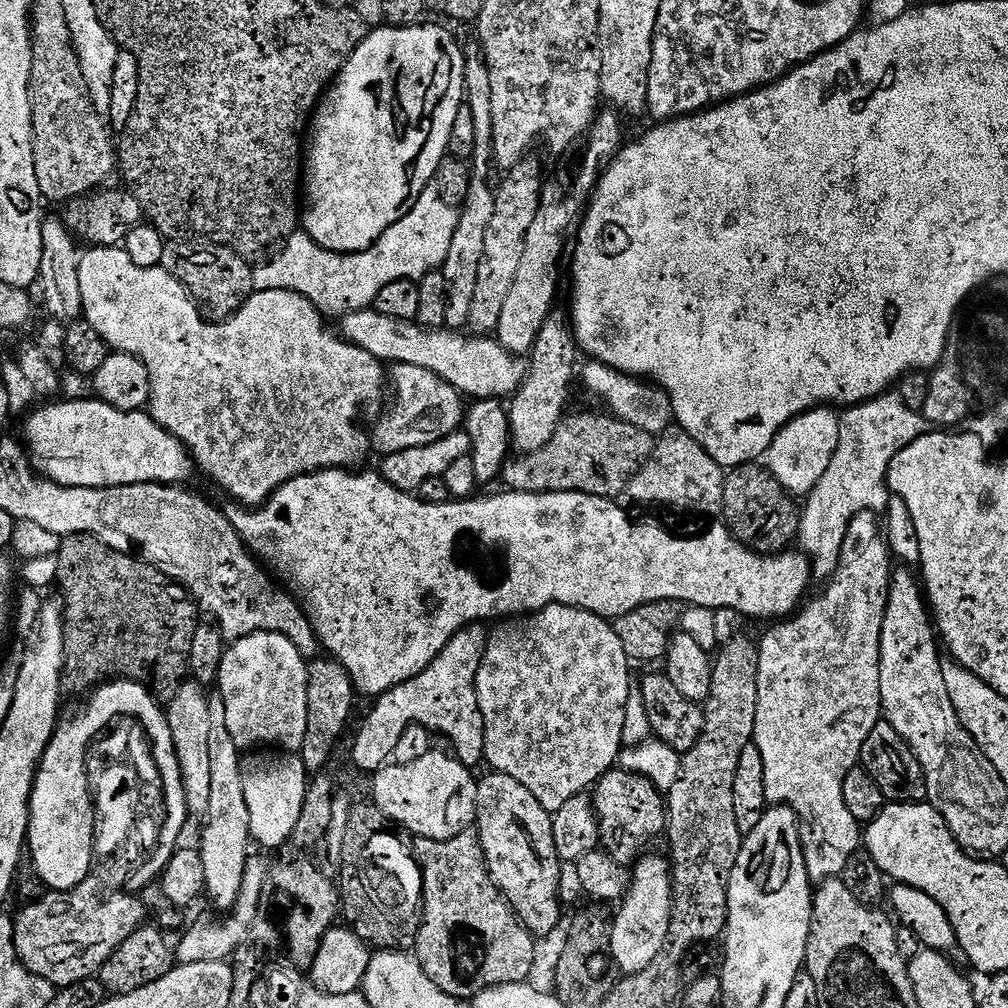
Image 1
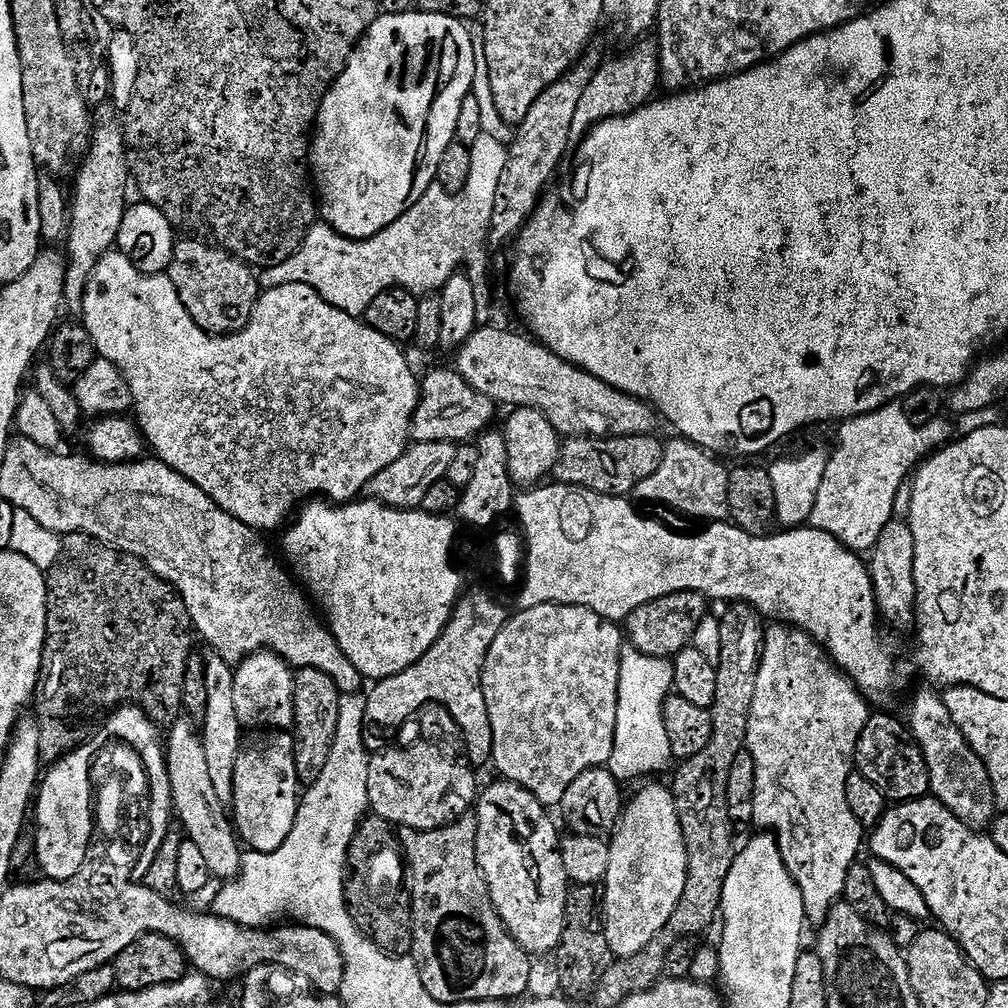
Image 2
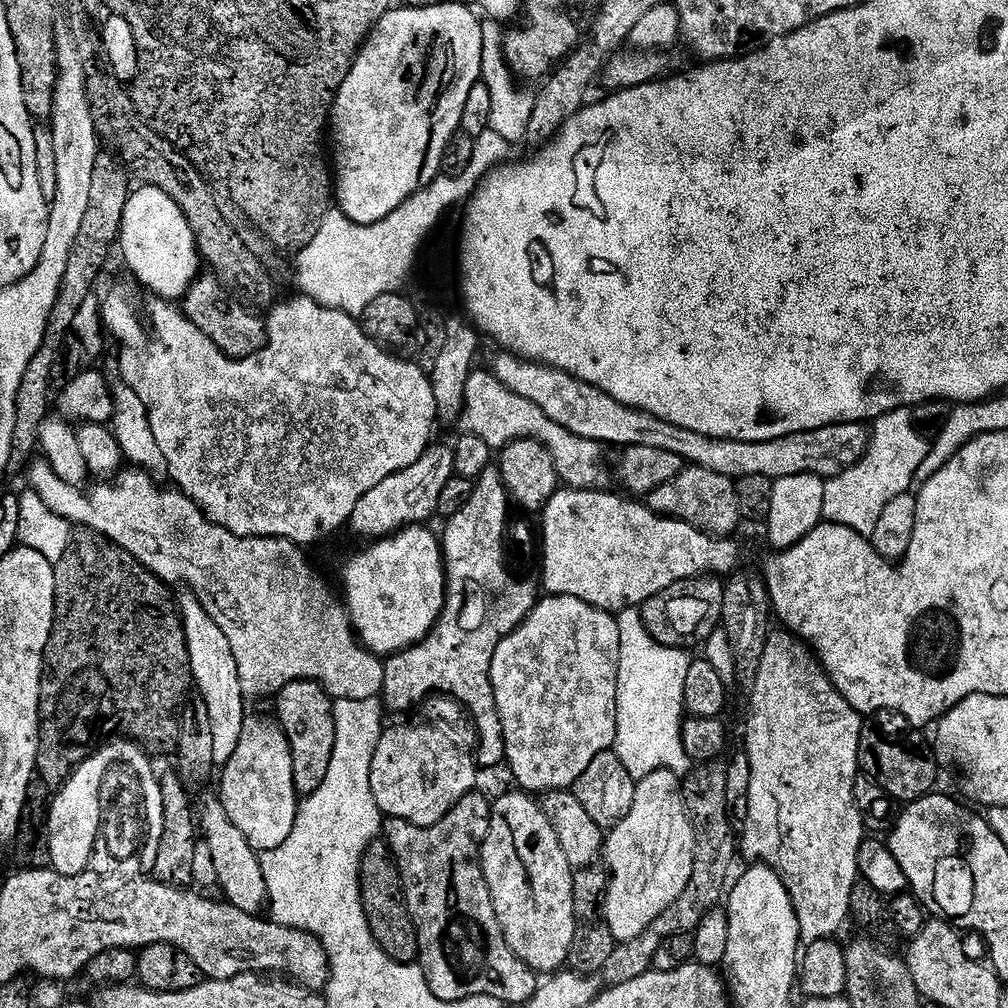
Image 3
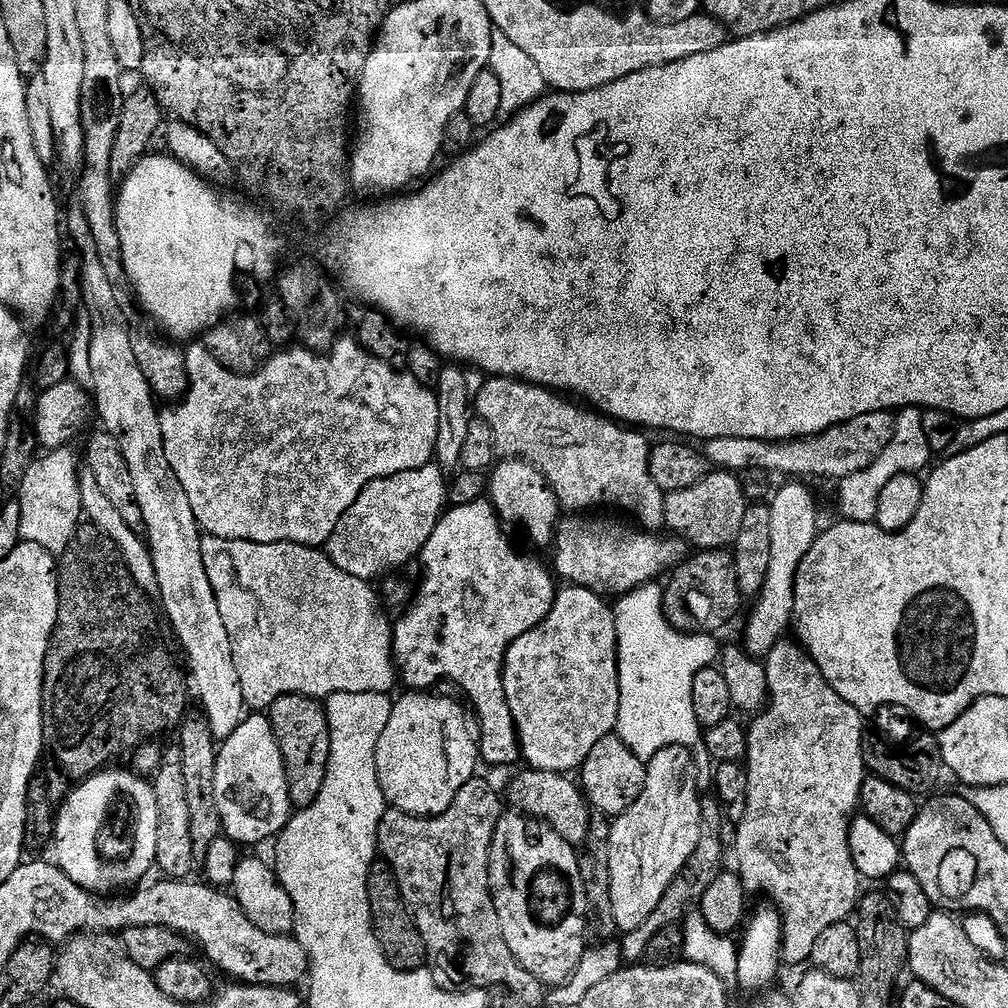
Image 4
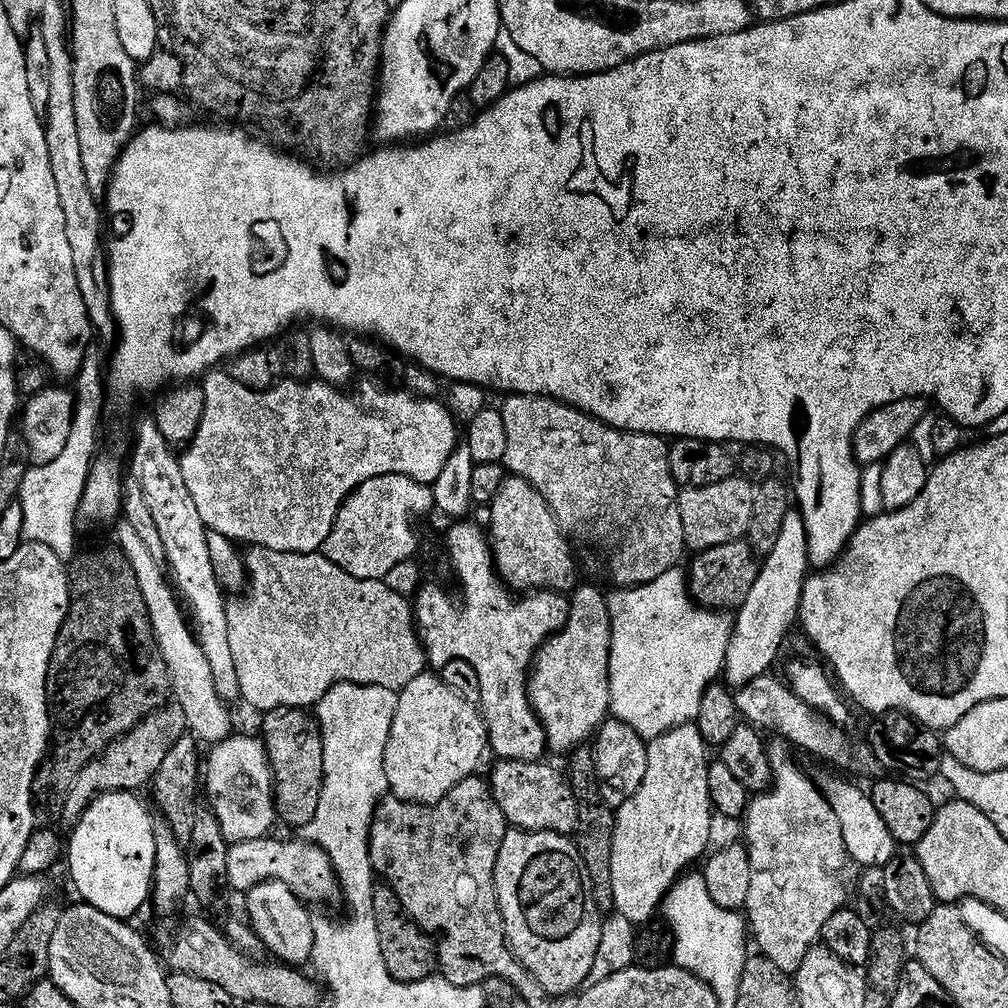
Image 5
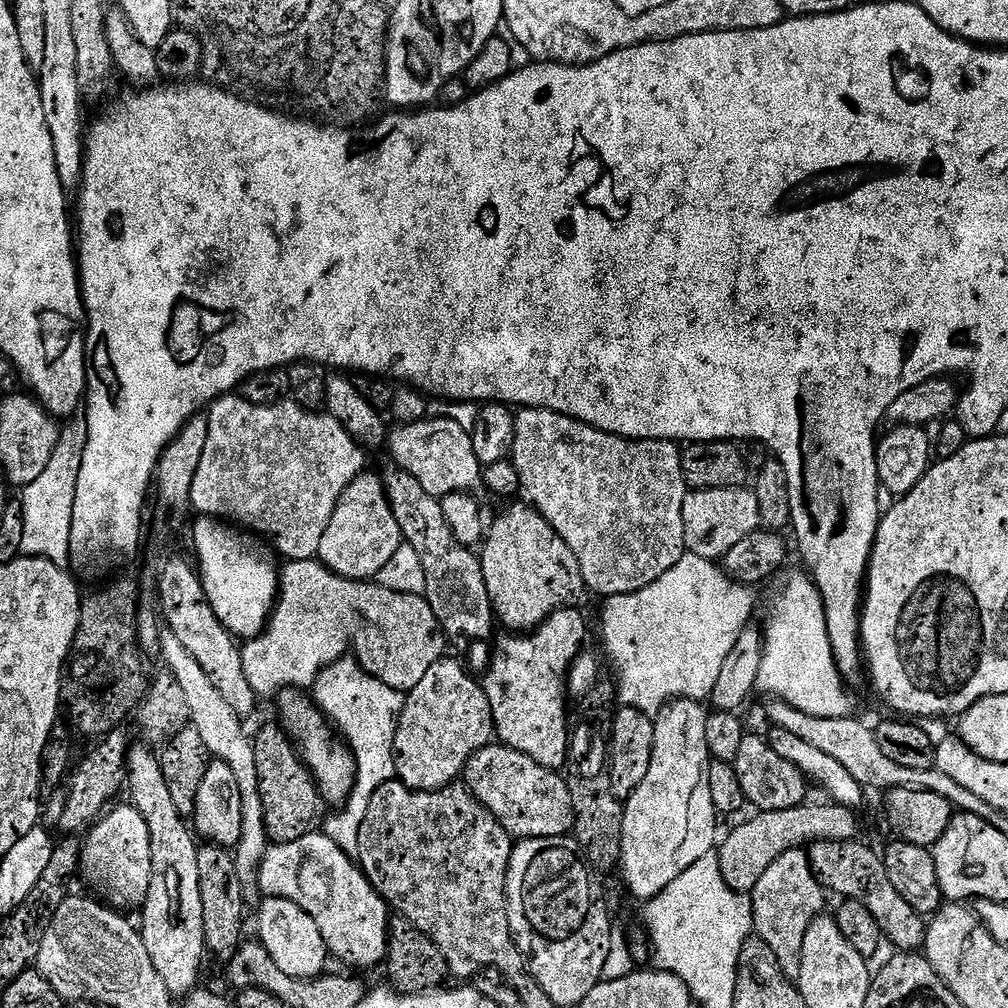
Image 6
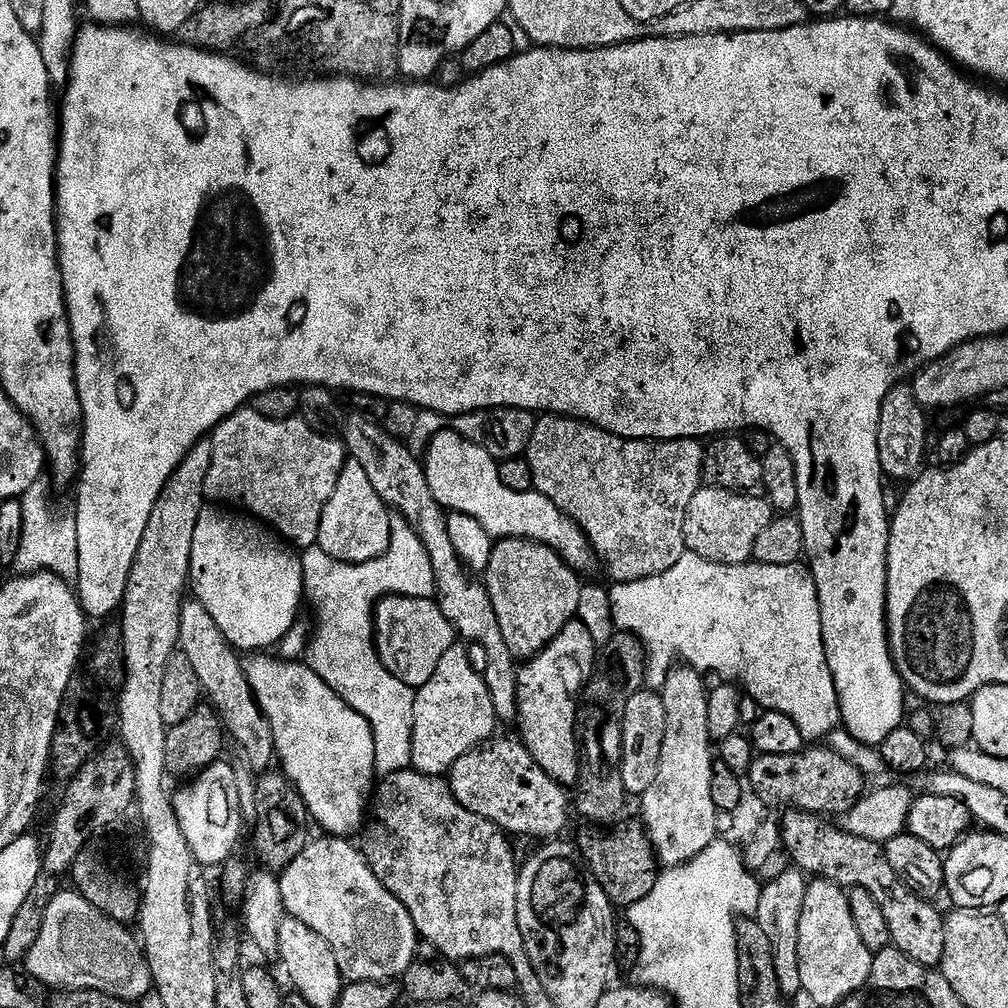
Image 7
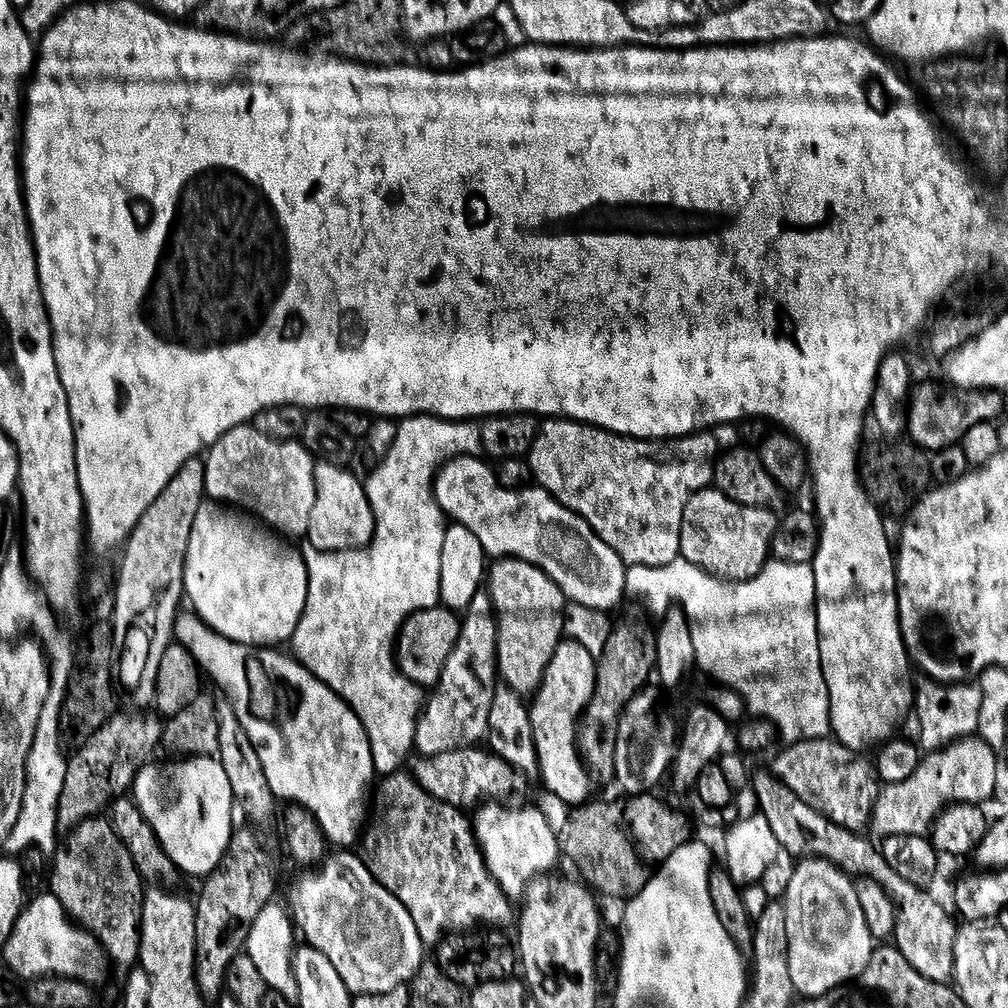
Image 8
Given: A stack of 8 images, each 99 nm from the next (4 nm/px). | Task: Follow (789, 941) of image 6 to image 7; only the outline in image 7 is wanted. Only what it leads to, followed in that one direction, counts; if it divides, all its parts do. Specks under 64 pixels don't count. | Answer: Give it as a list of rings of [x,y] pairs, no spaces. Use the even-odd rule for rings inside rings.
[[[787,870],[763,885],[760,901],[754,919],[761,924],[770,938],[772,947],[773,971],[776,972],[778,988],[785,997],[800,996],[800,970],[798,968],[798,918],[802,918],[802,902],[806,898],[809,881],[799,870]]]

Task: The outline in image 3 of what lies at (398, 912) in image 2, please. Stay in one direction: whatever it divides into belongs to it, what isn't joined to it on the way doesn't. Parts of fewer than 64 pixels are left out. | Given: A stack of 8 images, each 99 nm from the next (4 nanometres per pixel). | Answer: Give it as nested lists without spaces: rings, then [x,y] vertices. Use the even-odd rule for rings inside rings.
[[[383,839],[377,840],[366,850],[366,854],[360,863],[360,897],[362,906],[366,914],[366,922],[374,934],[381,950],[394,962],[399,964],[415,964],[420,955],[418,946],[418,934],[412,921],[412,915],[408,909],[408,903],[404,897],[404,883],[400,880],[400,871],[396,865],[396,860],[392,857],[392,852],[388,849],[387,843]]]

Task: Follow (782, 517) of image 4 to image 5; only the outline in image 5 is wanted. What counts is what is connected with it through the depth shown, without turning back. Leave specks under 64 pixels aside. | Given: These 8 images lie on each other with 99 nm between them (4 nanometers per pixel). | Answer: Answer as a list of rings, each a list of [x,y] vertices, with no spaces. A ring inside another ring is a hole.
[[[790,510],[786,514],[786,522],[782,522],[782,531],[778,534],[778,543],[774,545],[774,550],[770,550],[768,556],[763,557],[759,565],[757,581],[750,589],[750,594],[746,595],[746,600],[742,602],[740,608],[735,613],[732,625],[732,637],[726,646],[726,658],[724,659],[723,679],[728,679],[729,689],[735,690],[754,682],[754,678],[762,678],[773,671],[776,659],[780,656],[780,651],[784,648],[784,643],[788,640],[788,631],[798,624],[800,615],[800,603],[804,593],[804,582],[810,575],[810,565],[808,563],[808,535],[802,522],[799,511]]]

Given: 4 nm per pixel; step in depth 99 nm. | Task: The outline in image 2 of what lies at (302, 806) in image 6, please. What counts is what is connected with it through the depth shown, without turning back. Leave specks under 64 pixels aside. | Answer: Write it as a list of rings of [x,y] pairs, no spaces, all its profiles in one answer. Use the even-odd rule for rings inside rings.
[[[297,668],[294,675],[296,678],[294,690],[296,769],[301,785],[307,786],[318,782],[330,758],[330,750],[334,747],[334,734],[338,734],[338,702],[342,693],[338,690],[334,678],[330,678],[330,674],[322,674],[322,670]]]

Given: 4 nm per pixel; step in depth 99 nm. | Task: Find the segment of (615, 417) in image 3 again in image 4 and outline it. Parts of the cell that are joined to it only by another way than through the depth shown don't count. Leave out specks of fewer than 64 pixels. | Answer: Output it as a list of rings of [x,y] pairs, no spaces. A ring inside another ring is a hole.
[[[891,411],[871,412],[870,414],[858,414],[858,418],[850,418],[841,424],[835,424],[830,430],[820,432],[816,436],[805,436],[803,440],[755,440],[754,438],[714,438],[705,440],[702,451],[705,458],[716,470],[723,470],[733,474],[749,472],[750,470],[762,470],[769,474],[777,472],[784,478],[808,478],[804,476],[821,476],[822,479],[832,479],[833,482],[845,480],[850,474],[858,474],[858,470],[866,470],[890,446],[894,438],[895,415]]]

